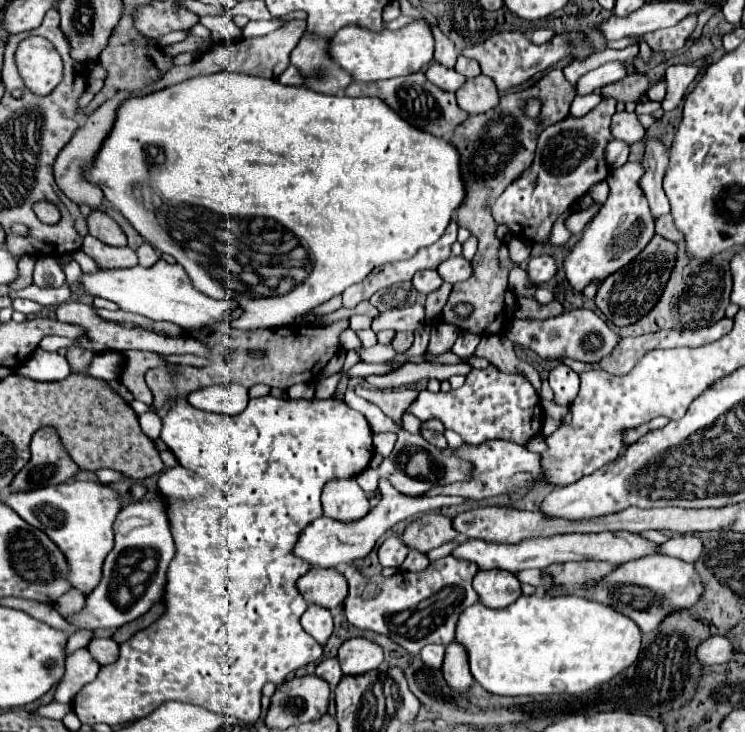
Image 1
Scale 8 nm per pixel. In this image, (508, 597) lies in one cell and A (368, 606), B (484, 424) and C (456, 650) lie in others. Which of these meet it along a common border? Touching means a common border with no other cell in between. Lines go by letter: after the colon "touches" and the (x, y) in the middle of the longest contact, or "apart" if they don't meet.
A: touches (473, 586)
B: apart
C: apart

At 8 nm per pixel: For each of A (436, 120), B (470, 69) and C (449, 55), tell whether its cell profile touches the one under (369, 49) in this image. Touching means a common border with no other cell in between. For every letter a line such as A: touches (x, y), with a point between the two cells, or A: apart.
A: touches (387, 78)
B: apart
C: touches (433, 39)

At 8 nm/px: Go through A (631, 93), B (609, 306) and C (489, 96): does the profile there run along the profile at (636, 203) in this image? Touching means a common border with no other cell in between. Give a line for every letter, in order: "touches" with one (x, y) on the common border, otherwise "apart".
A: apart
B: touches (631, 260)
C: apart

